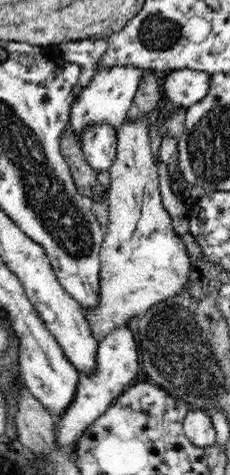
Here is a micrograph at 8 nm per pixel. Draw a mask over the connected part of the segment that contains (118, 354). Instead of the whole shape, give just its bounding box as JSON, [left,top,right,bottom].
[57,327,139,450]

